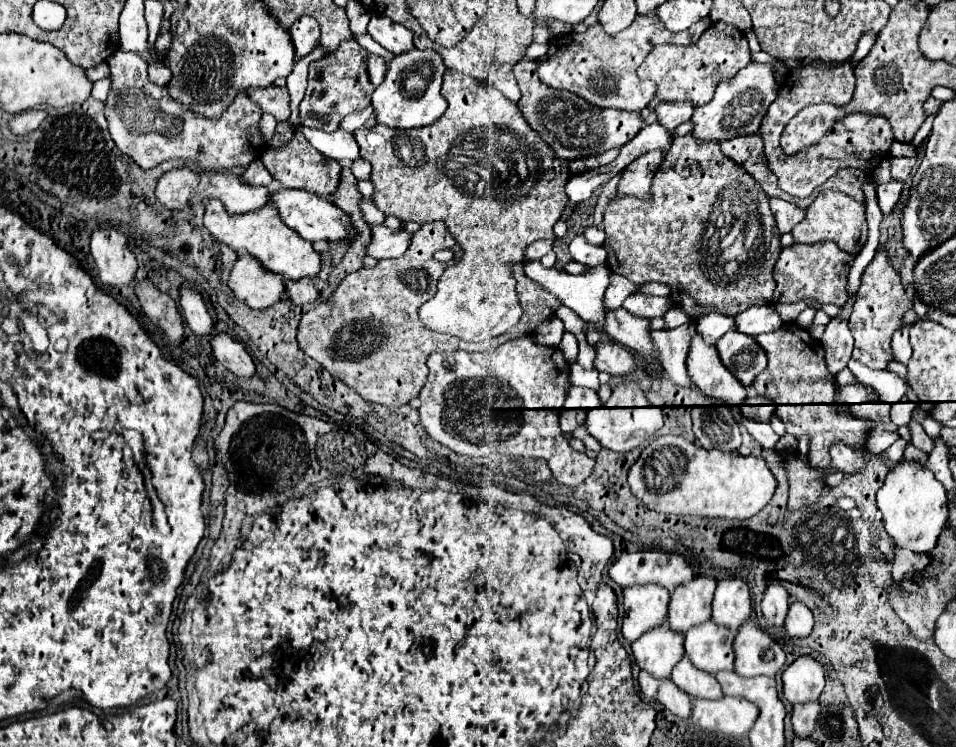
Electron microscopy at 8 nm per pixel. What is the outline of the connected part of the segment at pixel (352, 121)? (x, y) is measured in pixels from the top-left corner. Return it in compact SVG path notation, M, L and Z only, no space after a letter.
M367 106L367 108L363 108L363 110L357 110L357 112L349 114L349 116L343 120L341 128L343 128L345 132L355 132L357 128L371 128L371 126L375 126L375 124L377 124L375 110L373 110L373 106Z

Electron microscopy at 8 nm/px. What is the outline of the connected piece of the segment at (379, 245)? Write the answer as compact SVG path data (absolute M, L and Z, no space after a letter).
M371 226L373 240L369 256L373 258L399 258L411 244L411 234L405 230L391 230L385 226Z

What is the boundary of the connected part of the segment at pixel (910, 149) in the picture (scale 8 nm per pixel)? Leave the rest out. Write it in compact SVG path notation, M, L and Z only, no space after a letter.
M895 140L895 144L891 144L889 154L891 156L917 156L915 146L909 146L909 144L903 144L903 142L897 142L897 140Z

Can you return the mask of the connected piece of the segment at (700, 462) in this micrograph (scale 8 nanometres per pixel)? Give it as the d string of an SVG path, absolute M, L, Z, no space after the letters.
M681 436L655 438L629 470L631 492L651 510L663 514L717 516L745 520L771 500L777 480L763 458L705 450Z

